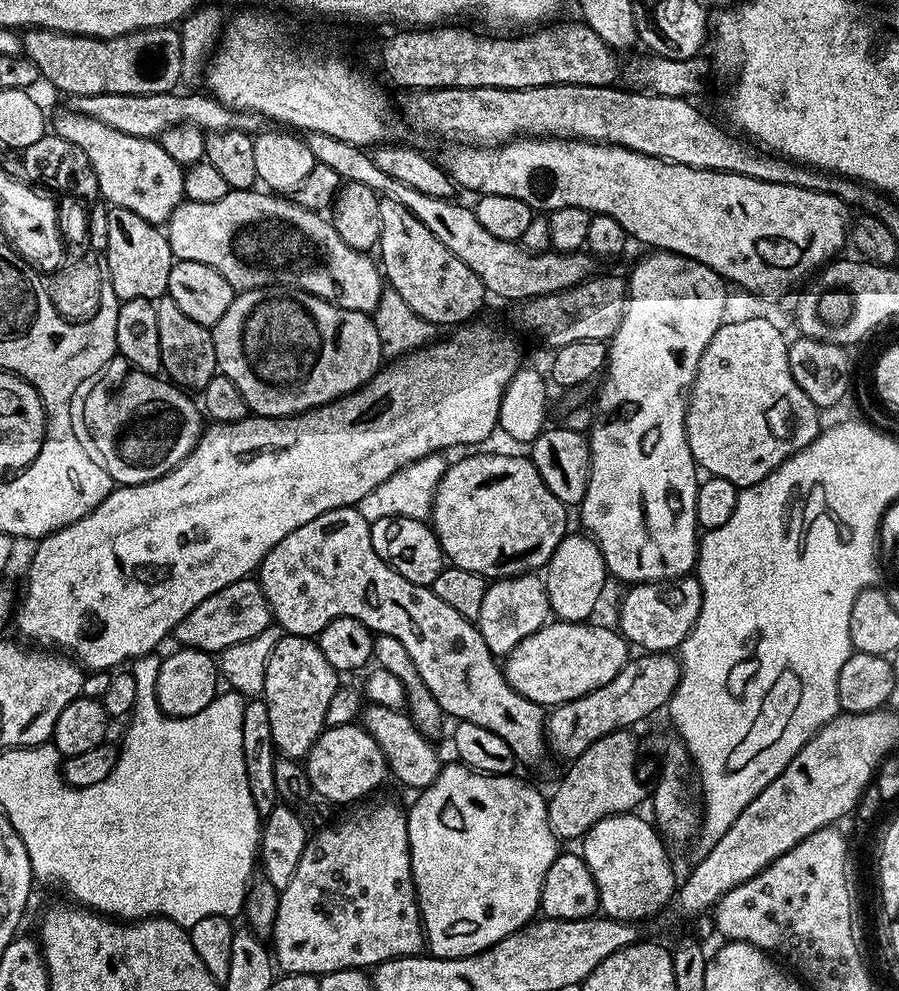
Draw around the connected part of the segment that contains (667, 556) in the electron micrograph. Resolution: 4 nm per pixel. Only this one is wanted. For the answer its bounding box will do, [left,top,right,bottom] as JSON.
[578,251,728,585]

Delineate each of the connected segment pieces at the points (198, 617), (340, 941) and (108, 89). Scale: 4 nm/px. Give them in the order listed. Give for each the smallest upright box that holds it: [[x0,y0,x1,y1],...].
[[174,578,272,654],[270,804,425,975],[21,27,182,97]]

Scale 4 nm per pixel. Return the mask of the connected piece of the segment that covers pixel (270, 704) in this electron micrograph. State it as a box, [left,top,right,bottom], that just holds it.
[262,634,341,761]

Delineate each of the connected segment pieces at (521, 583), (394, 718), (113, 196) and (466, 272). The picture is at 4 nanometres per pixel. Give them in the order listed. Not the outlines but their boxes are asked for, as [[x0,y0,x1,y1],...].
[[478,575,549,658],[362,704,442,790],[55,112,185,226],[378,199,486,326]]

